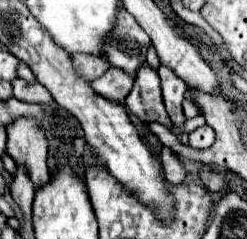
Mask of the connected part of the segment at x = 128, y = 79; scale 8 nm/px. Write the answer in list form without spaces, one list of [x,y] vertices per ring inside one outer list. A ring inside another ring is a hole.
[[[108,68],[104,76],[90,82],[96,94],[112,102],[122,102],[128,96],[132,84],[134,84],[134,78],[120,68]]]

